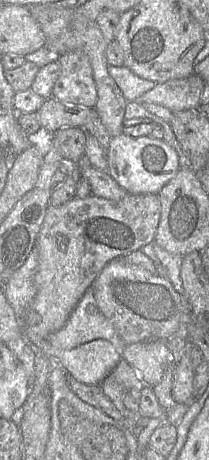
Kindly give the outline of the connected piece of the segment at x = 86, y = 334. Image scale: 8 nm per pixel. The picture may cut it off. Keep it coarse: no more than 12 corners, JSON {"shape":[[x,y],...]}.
{"shape":[[91,287],[46,340],[72,350],[98,339],[126,345],[100,312]]}

